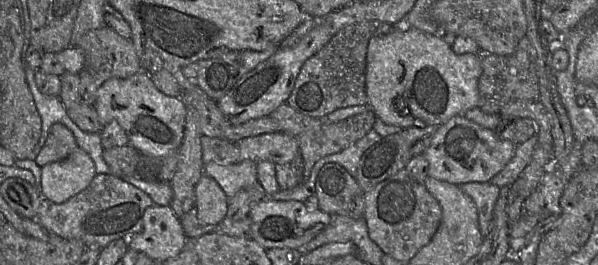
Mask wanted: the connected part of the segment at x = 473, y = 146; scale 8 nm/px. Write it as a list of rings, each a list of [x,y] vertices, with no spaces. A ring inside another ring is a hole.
[[[459,115],[440,125],[423,155],[428,162],[428,176],[456,185],[468,182],[490,182],[510,161],[516,145],[499,138],[495,131],[484,128]]]

